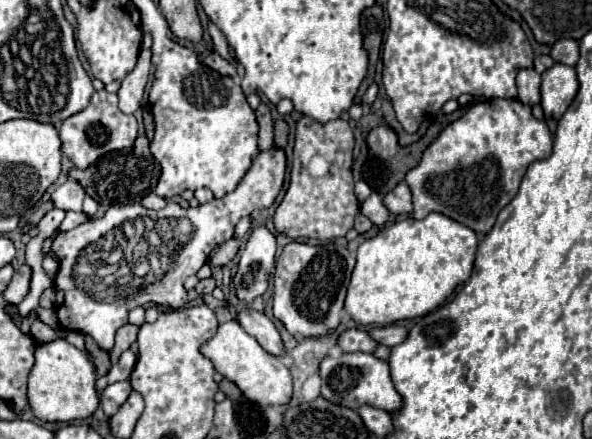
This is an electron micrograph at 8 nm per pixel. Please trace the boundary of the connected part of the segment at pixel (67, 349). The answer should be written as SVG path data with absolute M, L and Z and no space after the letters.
M63 338L47 344L37 344L35 366L29 374L29 406L33 414L43 422L71 422L91 416L99 406L99 394L95 390L95 366L87 354Z

